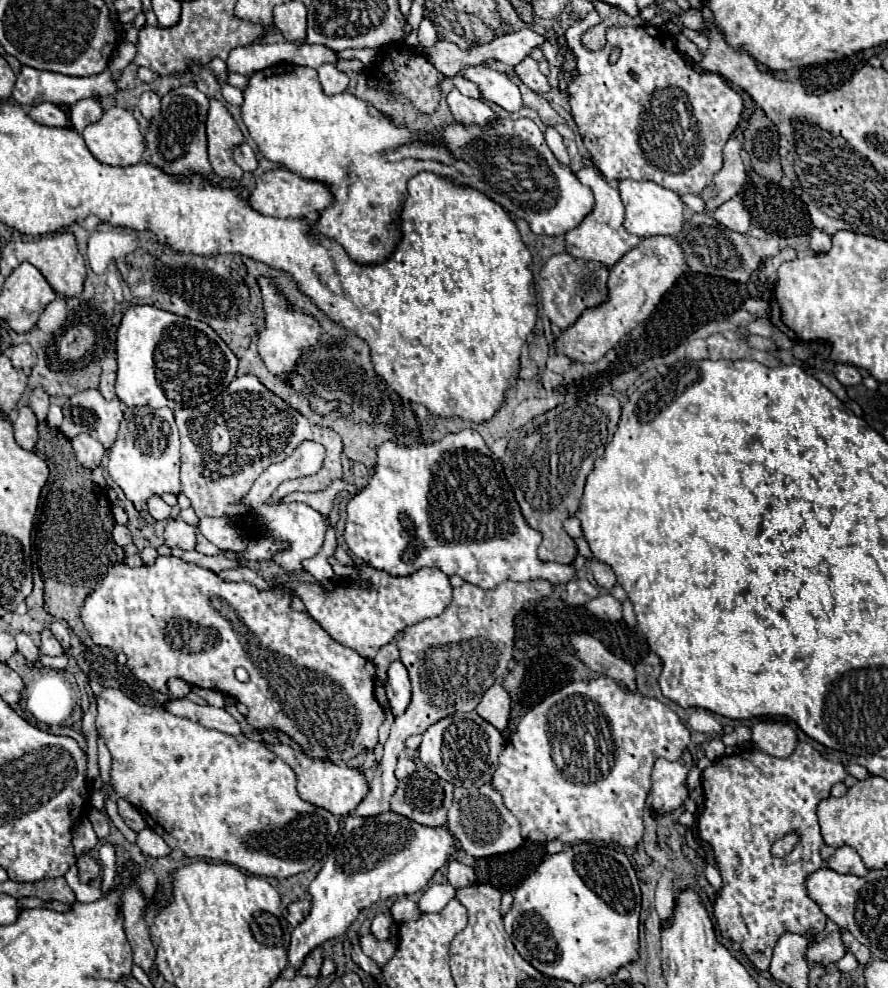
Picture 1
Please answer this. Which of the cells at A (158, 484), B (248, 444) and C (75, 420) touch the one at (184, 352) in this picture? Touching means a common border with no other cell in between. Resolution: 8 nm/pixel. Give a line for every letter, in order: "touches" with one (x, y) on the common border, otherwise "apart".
A: touches (150, 406)
B: touches (207, 401)
C: touches (119, 400)

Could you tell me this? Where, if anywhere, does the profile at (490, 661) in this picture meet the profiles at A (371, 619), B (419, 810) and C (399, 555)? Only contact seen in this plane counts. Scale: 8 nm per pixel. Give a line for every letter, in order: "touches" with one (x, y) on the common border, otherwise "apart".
A: touches (434, 616)
B: touches (392, 795)
C: touches (511, 580)

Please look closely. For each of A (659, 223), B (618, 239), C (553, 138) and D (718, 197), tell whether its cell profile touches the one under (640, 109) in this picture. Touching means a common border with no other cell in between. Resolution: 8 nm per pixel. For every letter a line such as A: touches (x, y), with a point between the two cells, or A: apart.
A: touches (651, 181)
B: touches (601, 173)
C: apart
D: touches (722, 159)

